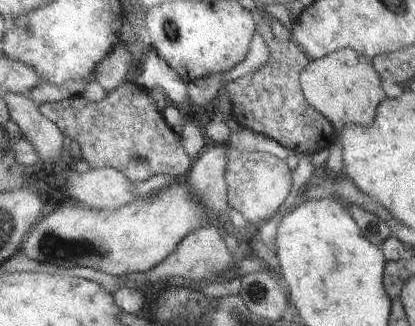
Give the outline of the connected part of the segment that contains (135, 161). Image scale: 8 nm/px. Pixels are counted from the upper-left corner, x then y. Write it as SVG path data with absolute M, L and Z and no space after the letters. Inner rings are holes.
M126 79L100 102L91 102L76 95L60 102L41 104L39 109L66 138L78 145L82 158L91 169L113 168L134 182L143 183L163 173L169 173L179 181L187 181L194 166L169 127L164 109L160 108L148 89L135 81Z

